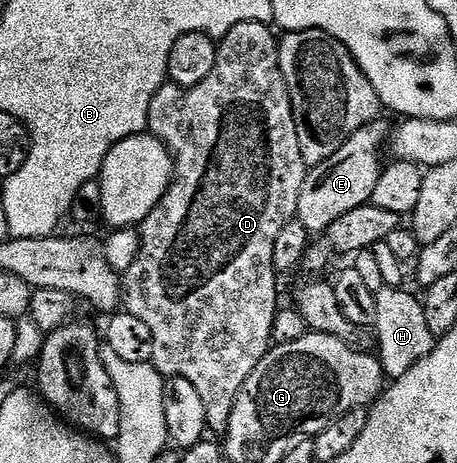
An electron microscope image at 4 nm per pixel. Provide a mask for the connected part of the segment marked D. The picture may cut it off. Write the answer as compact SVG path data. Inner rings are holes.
M264 23L236 25L236 29L228 32L217 44L216 65L212 69L212 73L208 73L208 77L204 77L204 81L200 81L200 85L185 91L183 88L177 87L175 83L167 82L156 93L156 97L152 97L152 105L148 113L148 131L170 151L174 161L174 178L170 180L170 187L167 189L166 195L156 205L156 209L152 209L152 213L148 213L146 220L140 224L138 256L132 261L132 265L125 271L124 278L121 280L125 314L144 321L144 325L148 325L152 335L158 335L158 343L162 343L162 347L158 347L158 359L161 360L157 365L158 370L167 376L178 376L192 383L204 403L207 428L211 432L215 431L218 437L225 436L228 421L232 417L232 409L236 405L236 397L248 381L252 369L256 369L256 365L260 365L260 361L272 346L274 316L280 310L280 304L278 304L279 276L274 269L274 246L276 237L280 237L284 225L288 222L286 207L297 208L302 186L308 174L308 164L300 153L300 141L294 124L294 110L290 104L290 91L286 88L286 78L280 69L279 40L276 35L274 39L270 29ZM230 101L240 101L240 103L250 101L256 107L256 115L252 115L252 123L250 121L248 123L230 121Z

